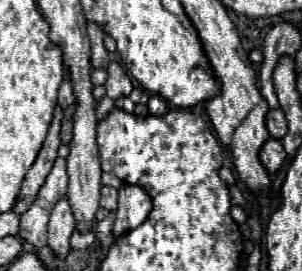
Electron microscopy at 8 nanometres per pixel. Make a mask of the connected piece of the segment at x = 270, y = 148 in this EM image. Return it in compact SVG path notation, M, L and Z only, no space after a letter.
M268 138L264 142L264 146L260 148L260 162L266 168L266 172L274 174L284 162L282 160L282 142L274 140L274 138Z

